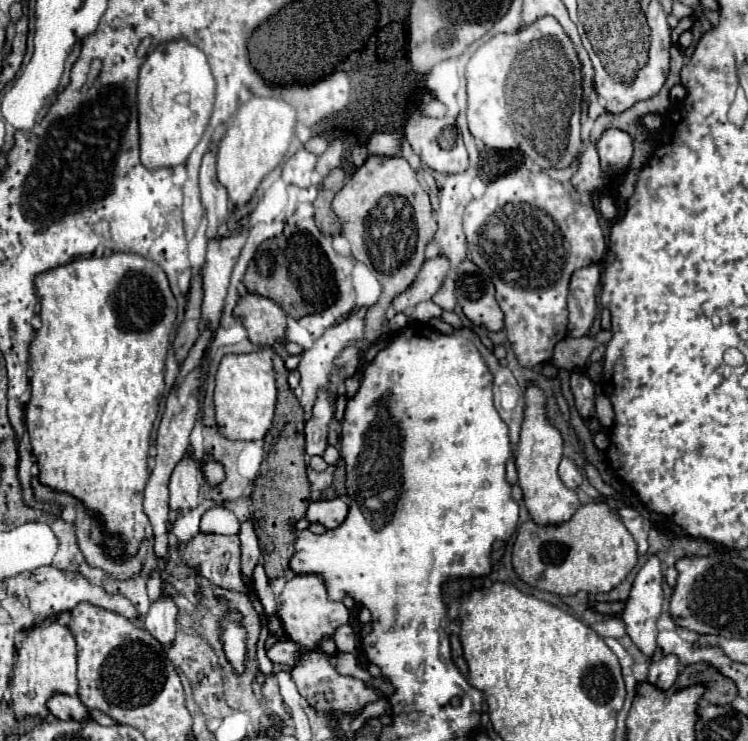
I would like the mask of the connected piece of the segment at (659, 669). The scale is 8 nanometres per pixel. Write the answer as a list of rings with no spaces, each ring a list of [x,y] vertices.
[[[664,656],[658,658],[650,664],[650,674],[648,674],[648,684],[660,688],[660,690],[670,690],[678,678],[678,660],[674,656]]]

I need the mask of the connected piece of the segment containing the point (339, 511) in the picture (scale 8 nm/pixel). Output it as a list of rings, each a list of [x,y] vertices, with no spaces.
[[[340,498],[334,500],[318,500],[310,502],[306,510],[306,520],[308,522],[320,522],[326,528],[338,528],[348,514],[348,504]]]

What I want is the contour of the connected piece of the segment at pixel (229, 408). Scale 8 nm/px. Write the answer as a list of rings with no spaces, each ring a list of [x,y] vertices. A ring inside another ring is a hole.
[[[228,354],[216,372],[214,390],[216,420],[220,432],[230,440],[262,440],[268,432],[276,408],[276,378],[270,354]]]

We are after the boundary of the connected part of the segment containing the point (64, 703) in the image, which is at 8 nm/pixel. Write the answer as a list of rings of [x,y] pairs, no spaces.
[[[54,694],[52,698],[48,698],[46,708],[50,710],[50,714],[54,714],[60,720],[84,720],[84,718],[88,718],[88,710],[80,702],[78,696]]]

